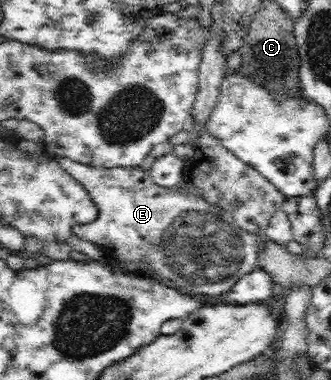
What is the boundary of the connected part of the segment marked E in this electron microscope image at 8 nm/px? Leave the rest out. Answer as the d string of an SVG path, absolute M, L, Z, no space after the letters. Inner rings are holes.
M58 157L58 160L63 170L85 186L87 194L99 210L94 222L77 223L73 227L73 233L81 239L91 241L107 255L123 261L149 263L154 277L197 297L219 297L229 291L243 275L258 268L259 247L267 237L250 234L239 228L235 218L231 217L231 212L208 203L205 197L161 187L151 177L150 170L143 170L140 166L99 168L67 157Z

